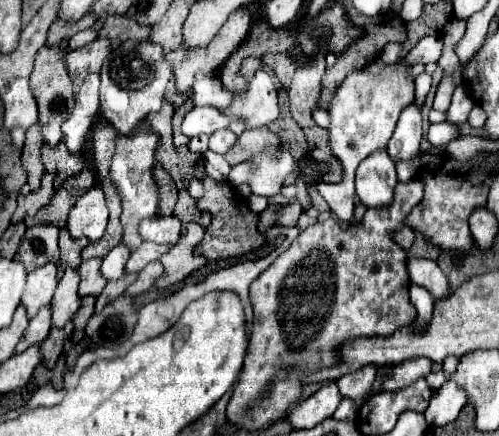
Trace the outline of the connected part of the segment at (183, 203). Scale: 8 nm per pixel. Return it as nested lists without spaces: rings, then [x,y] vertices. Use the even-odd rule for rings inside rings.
[[[179,192],[179,200],[177,200],[177,208],[173,212],[183,224],[189,224],[189,222],[197,222],[201,226],[207,226],[209,224],[209,214],[201,212],[197,208],[197,204],[191,204],[191,196],[189,192]]]

